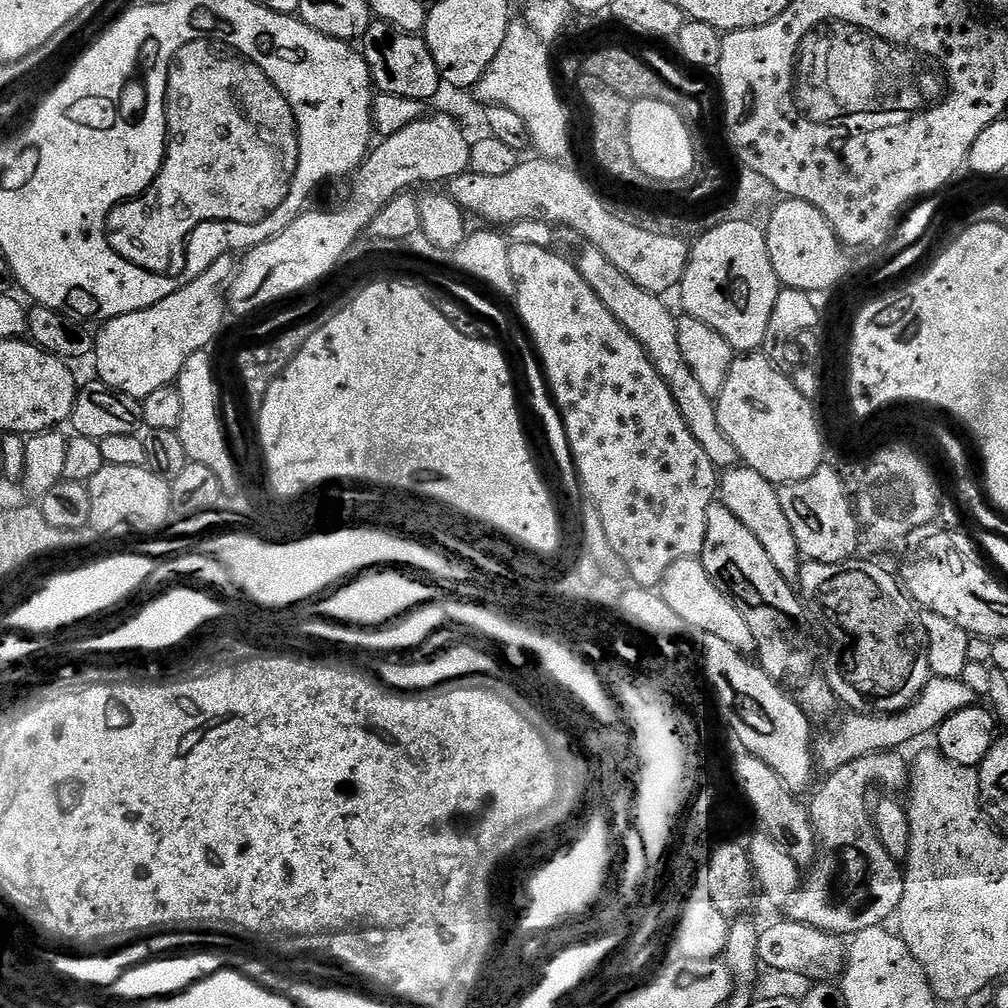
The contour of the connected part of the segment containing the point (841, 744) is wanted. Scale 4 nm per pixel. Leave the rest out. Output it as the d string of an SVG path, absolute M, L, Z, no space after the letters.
M929 675L926 686L920 691L920 697L901 712L895 714L848 714L837 728L832 728L824 737L814 744L814 760L824 767L825 773L832 772L838 766L846 766L846 762L869 756L871 752L894 752L903 749L903 744L916 740L919 736L935 733L936 729L958 710L966 710L977 703L978 697L970 686L960 679L942 678Z

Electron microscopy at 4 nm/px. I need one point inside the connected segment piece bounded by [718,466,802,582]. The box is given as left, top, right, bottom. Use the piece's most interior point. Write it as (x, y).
(756, 503)

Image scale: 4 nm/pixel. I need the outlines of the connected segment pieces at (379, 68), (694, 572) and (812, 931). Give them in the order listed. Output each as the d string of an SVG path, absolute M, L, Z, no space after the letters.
M373 19L372 25L362 37L362 55L368 63L373 85L380 92L398 94L398 98L414 98L429 102L442 89L440 71L430 54L427 44L417 33L403 32L386 22Z
M691 556L674 562L674 566L666 570L658 591L666 606L670 606L670 610L674 610L674 614L678 614L678 618L682 618L689 629L697 633L714 634L714 638L722 638L722 642L734 646L734 650L739 652L755 653L756 639L754 634L750 634L750 626L746 626L746 618L742 618L740 605L712 581L710 574L706 574L704 563L697 557Z
M781 918L769 928L760 928L757 954L759 963L765 969L768 967L776 972L797 972L800 976L809 976L809 981L812 982L835 981L848 962L848 950L841 937L787 918Z

